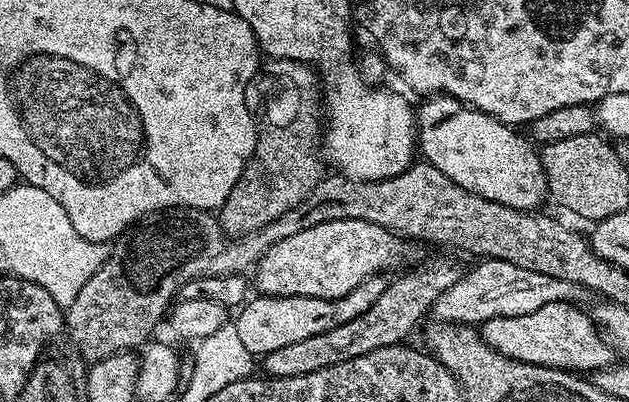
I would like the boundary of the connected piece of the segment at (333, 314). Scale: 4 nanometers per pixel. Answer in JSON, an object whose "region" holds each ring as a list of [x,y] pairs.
{"region":[[[376,276],[357,284],[351,292],[340,298],[310,298],[309,296],[285,296],[269,298],[255,296],[255,299],[244,305],[233,318],[241,339],[248,352],[254,356],[262,356],[288,344],[305,340],[308,336],[317,336],[321,332],[329,332],[329,328],[337,328],[337,324],[345,324],[349,320],[357,320],[361,312],[367,311],[377,301],[377,296],[385,292],[388,279]]]}

